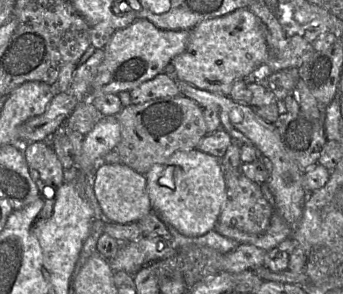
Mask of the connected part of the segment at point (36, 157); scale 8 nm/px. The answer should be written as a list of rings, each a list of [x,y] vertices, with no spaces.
[[[45,141],[23,144],[22,151],[41,196],[42,189],[58,187],[66,181],[63,165]]]

